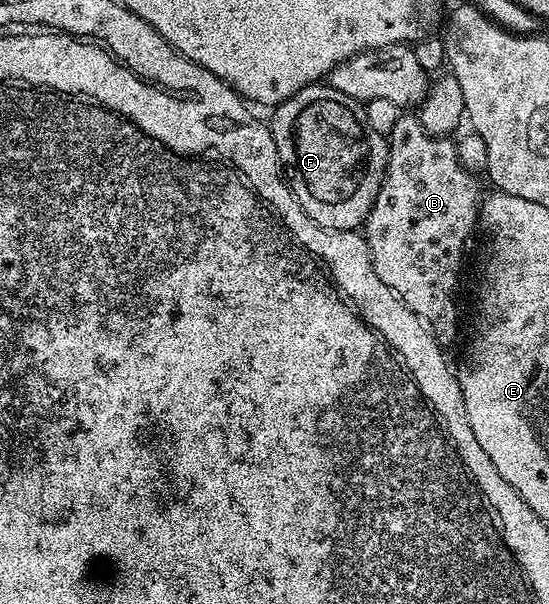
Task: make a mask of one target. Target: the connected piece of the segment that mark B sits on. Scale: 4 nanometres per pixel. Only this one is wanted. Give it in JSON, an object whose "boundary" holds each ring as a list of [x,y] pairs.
{"boundary":[[[402,114],[389,141],[389,161],[379,194],[363,225],[375,274],[431,329],[442,345],[457,336],[457,283],[465,243],[478,227],[483,191],[461,165],[452,139],[429,136],[420,119]]]}

